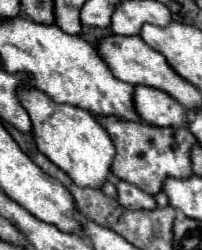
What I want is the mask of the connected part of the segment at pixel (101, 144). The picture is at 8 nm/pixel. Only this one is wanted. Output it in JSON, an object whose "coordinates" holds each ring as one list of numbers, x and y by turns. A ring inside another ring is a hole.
{"coordinates":[[21,85,17,89,17,97,33,123,33,135,37,149,59,169,63,169,75,185,79,187,95,187,99,189,103,181,109,177,111,161,115,157,115,147,107,135,107,131,95,121,95,117,75,105,59,105,51,101,45,93,35,87]]}

